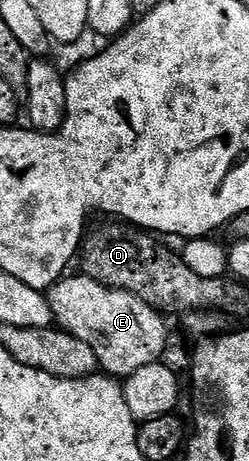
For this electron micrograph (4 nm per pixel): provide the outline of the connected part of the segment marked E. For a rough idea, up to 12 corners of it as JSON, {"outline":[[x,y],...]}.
{"outline":[[87,276],[48,287],[55,325],[105,375],[159,363],[165,315]]}

